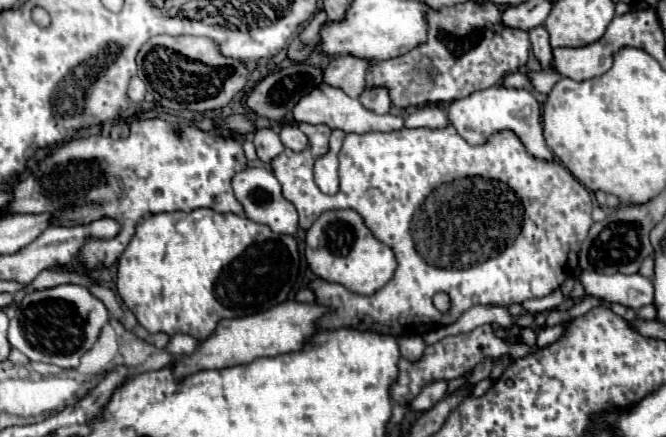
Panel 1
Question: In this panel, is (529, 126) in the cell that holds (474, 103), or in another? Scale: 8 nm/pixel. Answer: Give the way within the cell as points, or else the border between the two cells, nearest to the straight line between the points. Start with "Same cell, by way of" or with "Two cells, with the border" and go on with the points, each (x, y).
Same cell, by way of (477, 107)

